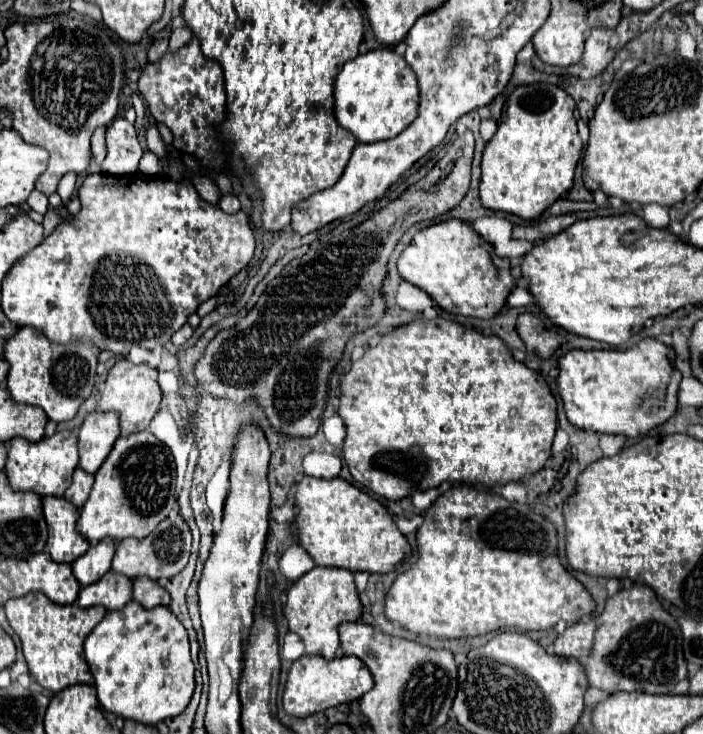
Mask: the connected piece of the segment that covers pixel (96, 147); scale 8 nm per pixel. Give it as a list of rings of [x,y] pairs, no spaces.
[[[99,126],[93,136],[91,136],[91,150],[93,150],[93,158],[97,164],[103,162],[103,156],[105,156],[105,126]]]

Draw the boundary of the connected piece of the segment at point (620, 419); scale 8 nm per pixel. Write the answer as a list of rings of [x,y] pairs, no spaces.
[[[645,338],[645,340],[641,340],[637,346],[627,348],[627,350],[571,350],[571,352],[567,352],[567,354],[559,360],[557,386],[559,386],[559,394],[561,394],[561,398],[563,398],[563,406],[565,406],[565,412],[567,412],[569,422],[575,424],[577,428],[583,428],[583,430],[595,430],[595,432],[601,432],[601,434],[623,434],[623,436],[627,436],[627,438],[635,438],[635,436],[647,434],[651,428],[663,424],[667,418],[673,416],[673,410],[671,410],[669,416],[667,416],[667,410],[663,408],[663,404],[665,404],[665,394],[667,394],[667,384],[669,384],[669,378],[671,378],[671,372],[673,372],[673,358],[675,358],[673,348],[665,346],[663,342],[659,342],[659,340],[655,340],[655,338]]]

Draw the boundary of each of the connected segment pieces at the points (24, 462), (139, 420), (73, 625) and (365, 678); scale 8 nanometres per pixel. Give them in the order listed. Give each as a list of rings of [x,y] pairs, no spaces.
[[[61,430],[53,436],[45,436],[39,442],[27,442],[23,438],[11,440],[5,472],[13,490],[31,490],[39,496],[63,496],[71,484],[71,476],[77,464],[77,434],[73,430]]]
[[[121,358],[115,362],[115,366],[109,370],[107,382],[103,384],[101,398],[99,398],[99,410],[109,412],[115,410],[121,416],[121,434],[133,434],[141,432],[149,426],[153,416],[157,414],[161,406],[163,394],[157,382],[157,370],[149,364],[133,364],[127,358]]]
[[[29,592],[21,598],[7,600],[5,614],[7,614],[11,628],[21,638],[21,646],[23,646],[29,672],[35,676],[35,680],[43,688],[59,692],[73,684],[93,682],[91,670],[83,654],[83,642],[85,642],[85,636],[89,636],[89,632],[107,614],[103,606],[81,608],[77,602],[61,606],[61,604],[51,602],[43,592]]]
[[[303,654],[297,658],[289,670],[287,684],[283,690],[283,708],[287,714],[305,718],[309,714],[327,710],[331,706],[339,706],[343,702],[351,702],[361,698],[373,688],[373,676],[369,668],[355,656],[339,656],[331,660],[325,660],[323,656],[311,656]]]

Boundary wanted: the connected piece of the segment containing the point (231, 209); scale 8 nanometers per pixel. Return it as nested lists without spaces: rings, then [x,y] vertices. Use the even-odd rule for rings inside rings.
[[[223,194],[223,198],[221,198],[221,202],[219,202],[219,208],[223,210],[223,212],[227,212],[227,214],[235,214],[235,212],[239,212],[239,200],[235,198],[235,196],[225,196]]]

